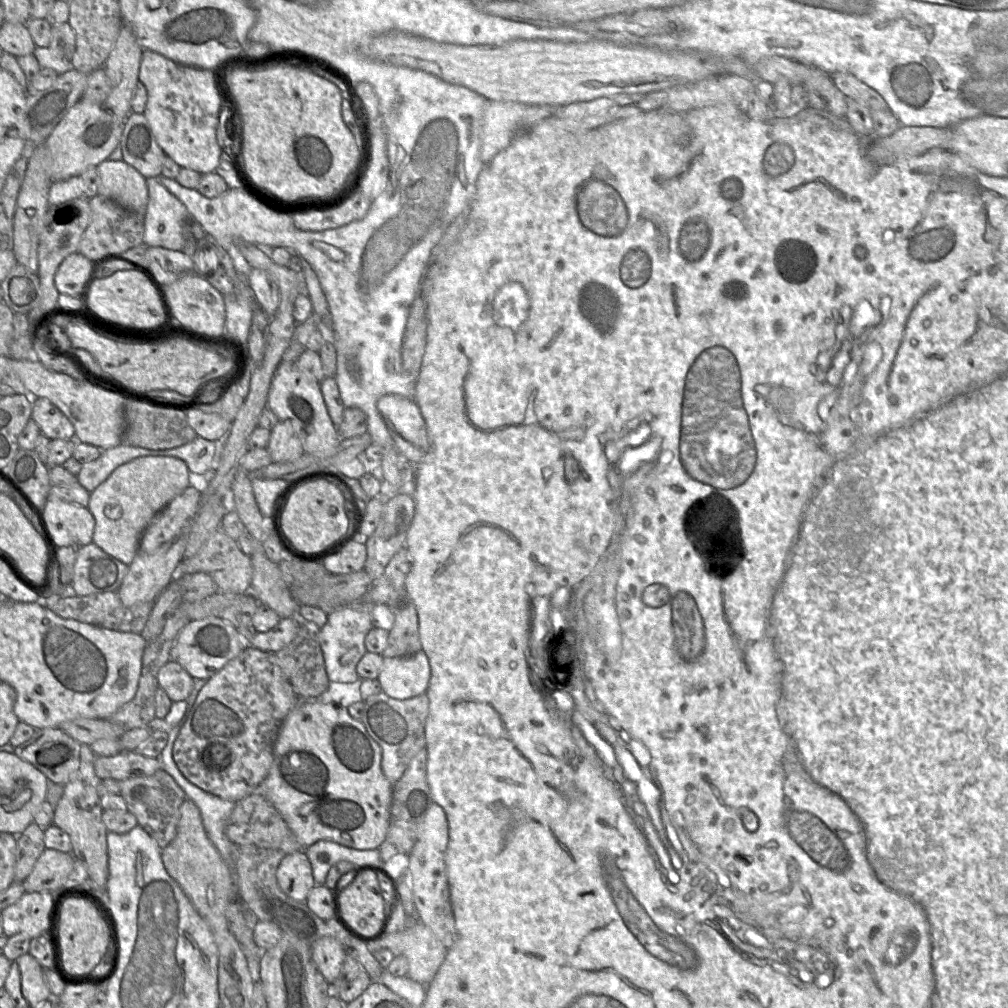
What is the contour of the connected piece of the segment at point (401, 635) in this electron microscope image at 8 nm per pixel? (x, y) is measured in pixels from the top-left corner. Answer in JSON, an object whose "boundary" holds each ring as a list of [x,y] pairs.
{"boundary":[[[406,589],[389,599],[386,605],[394,614],[394,624],[389,631],[387,646],[381,655],[383,657],[401,657],[422,650],[418,613]]]}

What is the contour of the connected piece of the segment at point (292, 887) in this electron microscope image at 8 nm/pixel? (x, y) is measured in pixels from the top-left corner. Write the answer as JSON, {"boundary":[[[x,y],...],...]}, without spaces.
{"boundary":[[[305,851],[285,855],[276,871],[280,889],[296,901],[305,901],[316,885],[312,867]]]}

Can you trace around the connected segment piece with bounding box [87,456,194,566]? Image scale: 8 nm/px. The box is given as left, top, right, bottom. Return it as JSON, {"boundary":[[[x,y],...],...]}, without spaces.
{"boundary":[[[145,456],[120,465],[90,493],[87,508],[95,519],[92,543],[129,566],[152,518],[190,486],[193,479],[187,464],[174,457]]]}

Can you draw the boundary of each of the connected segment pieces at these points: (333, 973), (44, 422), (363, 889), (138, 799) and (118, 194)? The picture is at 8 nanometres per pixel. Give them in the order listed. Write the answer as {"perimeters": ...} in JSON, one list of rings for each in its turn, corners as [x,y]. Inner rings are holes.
{"perimeters":[[[[322,937],[311,944],[310,957],[327,983],[331,984],[340,974],[345,952],[334,938]]],[[[37,398],[34,401],[32,419],[49,440],[76,440],[73,424],[57,406],[46,398]]],[[[372,871],[362,872],[340,895],[342,916],[360,933],[376,935],[384,922],[383,892]]],[[[163,769],[151,776],[129,778],[119,781],[120,795],[126,802],[127,810],[163,850],[177,835],[180,806],[187,799],[184,791],[174,778]]],[[[104,160],[97,166],[99,174],[98,194],[122,207],[144,215],[149,193],[146,178],[124,160]]]]}

